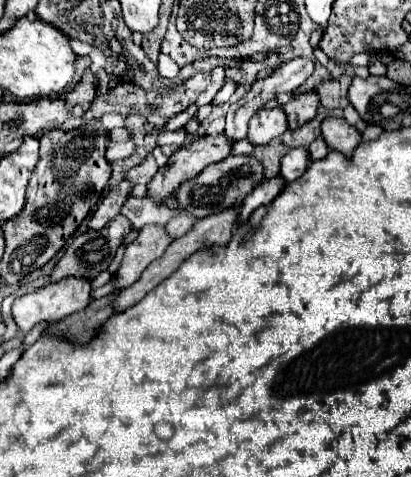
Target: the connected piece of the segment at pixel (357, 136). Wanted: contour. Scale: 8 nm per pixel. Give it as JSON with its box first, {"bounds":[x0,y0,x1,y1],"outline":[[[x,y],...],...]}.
{"bounds":[321,117,361,159],"outline":[[[327,117],[321,123],[321,135],[329,149],[343,153],[347,159],[361,143],[361,133],[355,127],[351,127],[343,117]]]}

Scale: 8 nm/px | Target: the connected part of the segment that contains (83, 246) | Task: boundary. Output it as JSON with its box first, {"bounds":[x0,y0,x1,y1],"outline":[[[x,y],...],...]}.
{"bounds":[51,215,129,281],"outline":[[[119,215],[119,217],[115,217],[113,221],[109,221],[109,223],[103,227],[103,231],[93,231],[93,229],[89,229],[89,231],[77,235],[77,237],[67,245],[63,257],[59,259],[57,267],[53,269],[51,281],[61,281],[61,279],[65,279],[65,277],[83,277],[83,279],[93,281],[101,271],[107,271],[107,267],[109,267],[109,263],[113,261],[115,251],[117,251],[117,247],[119,247],[119,243],[121,243],[121,237],[125,237],[127,233],[129,233],[129,221],[127,221],[127,217]]]}

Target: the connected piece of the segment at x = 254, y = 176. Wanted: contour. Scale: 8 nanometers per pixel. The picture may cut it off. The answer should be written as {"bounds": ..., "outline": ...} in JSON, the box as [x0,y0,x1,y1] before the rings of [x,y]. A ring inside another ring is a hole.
{"bounds":[175,157,265,217],"outline":[[[227,157],[221,163],[215,163],[203,173],[179,187],[179,193],[175,193],[175,199],[179,205],[189,211],[195,217],[207,217],[213,213],[221,213],[231,207],[239,207],[243,199],[265,179],[263,175],[263,165],[255,157]]]}

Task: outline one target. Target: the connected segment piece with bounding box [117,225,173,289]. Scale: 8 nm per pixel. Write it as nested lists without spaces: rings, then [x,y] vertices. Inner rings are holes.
[[[161,225],[143,227],[137,239],[125,249],[123,263],[117,271],[117,289],[123,289],[125,285],[135,283],[139,275],[145,271],[145,267],[165,253],[171,241],[173,239],[165,231],[165,227]]]

